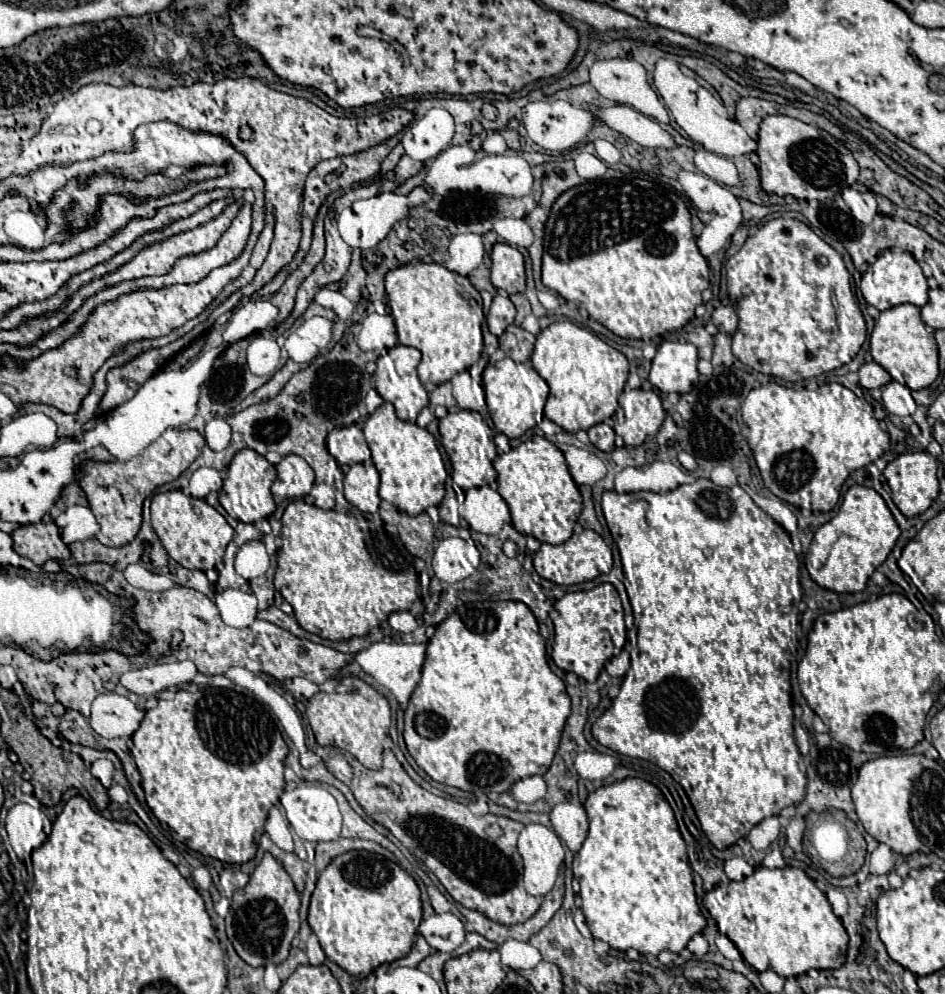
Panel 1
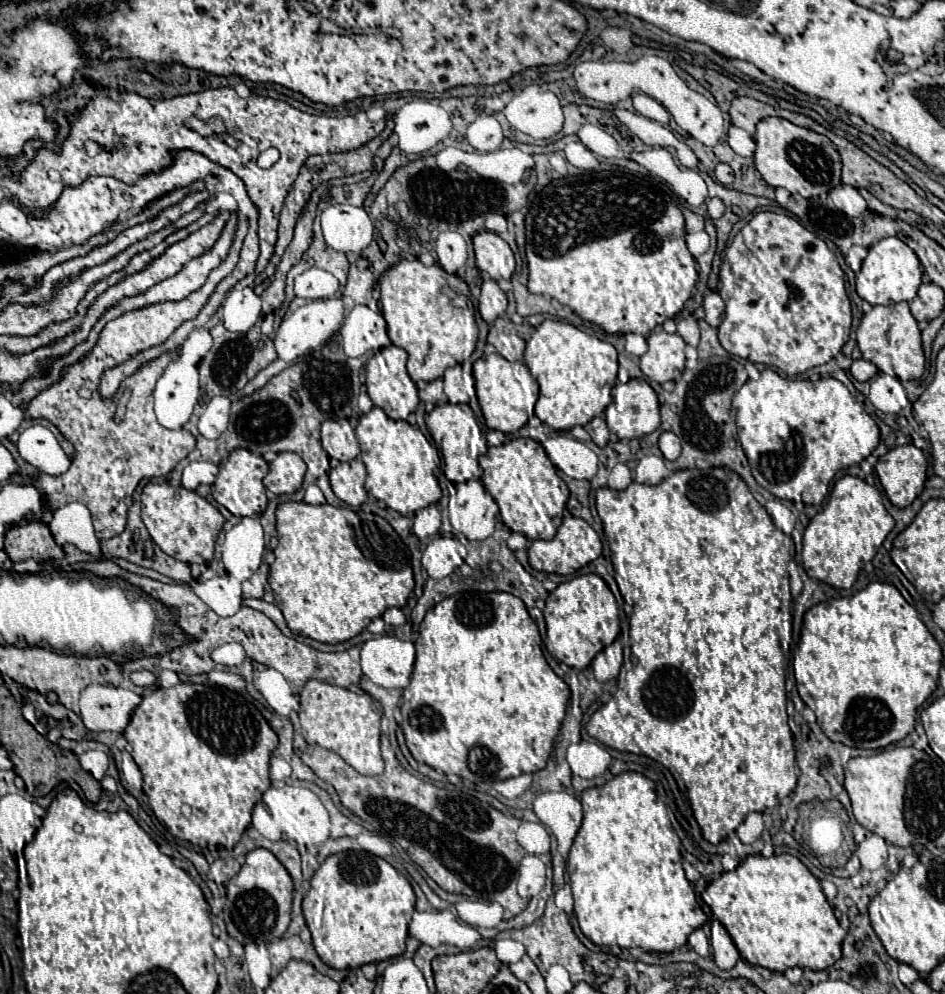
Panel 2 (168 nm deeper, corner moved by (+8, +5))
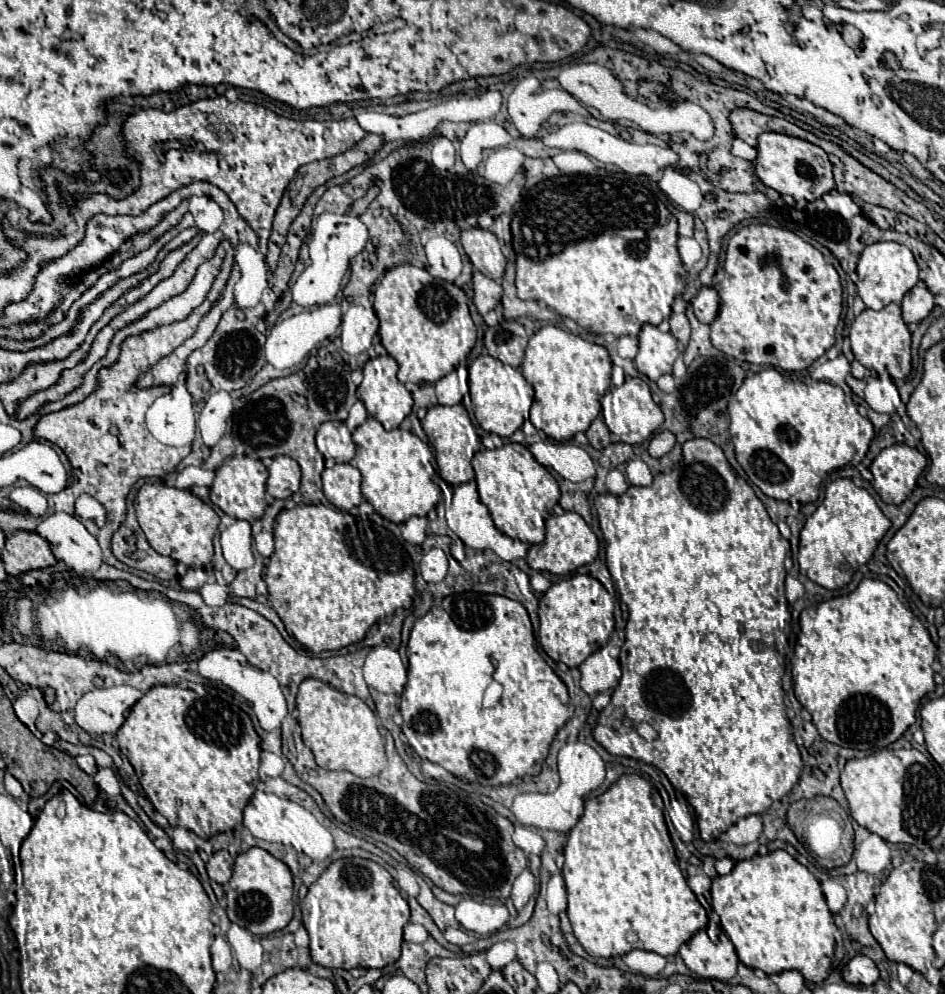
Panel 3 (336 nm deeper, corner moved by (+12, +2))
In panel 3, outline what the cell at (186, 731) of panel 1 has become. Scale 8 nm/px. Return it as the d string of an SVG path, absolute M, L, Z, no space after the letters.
M156 685L130 709L130 715L116 733L116 741L128 761L132 755L132 767L140 777L144 793L154 809L168 819L170 827L184 827L202 839L210 839L242 823L242 811L260 781L258 765L262 739L250 715L240 707L218 697L200 697L192 689Z

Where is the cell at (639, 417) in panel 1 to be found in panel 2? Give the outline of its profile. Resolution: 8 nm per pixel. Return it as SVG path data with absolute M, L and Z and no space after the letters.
M628 380L612 390L612 404L606 408L606 422L618 438L640 438L660 426L660 404L646 380Z

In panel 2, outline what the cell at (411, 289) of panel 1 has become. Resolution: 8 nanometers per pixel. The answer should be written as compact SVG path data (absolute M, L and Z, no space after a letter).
M420 260L394 264L380 278L380 306L392 344L408 352L408 374L414 382L442 378L446 368L462 364L476 348L478 326L470 290L466 282L446 274L438 264L424 266Z

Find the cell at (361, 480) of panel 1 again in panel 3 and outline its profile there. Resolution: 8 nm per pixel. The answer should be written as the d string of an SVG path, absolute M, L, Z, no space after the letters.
M352 463L334 465L332 469L324 469L322 473L326 499L342 511L350 511L364 501L360 493L360 481L362 475Z

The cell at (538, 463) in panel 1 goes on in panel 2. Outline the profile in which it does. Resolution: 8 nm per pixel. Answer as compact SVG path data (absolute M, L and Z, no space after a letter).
M514 438L502 446L488 448L478 464L484 470L482 484L492 494L500 508L502 522L518 534L532 540L552 540L568 502L568 486L558 476L554 464L548 460L544 448L532 438Z

